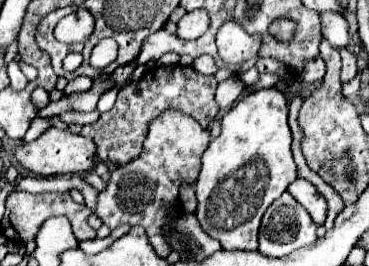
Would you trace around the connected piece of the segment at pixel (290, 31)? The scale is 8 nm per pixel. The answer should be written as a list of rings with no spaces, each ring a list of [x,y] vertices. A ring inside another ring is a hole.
[[[275,19],[271,25],[269,25],[269,33],[279,39],[281,43],[289,43],[295,35],[295,29],[297,29],[297,23],[293,19]]]

